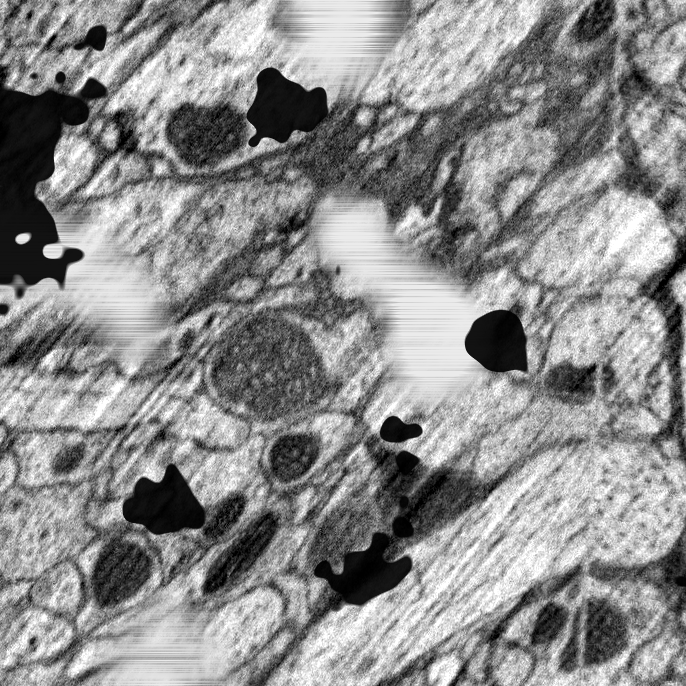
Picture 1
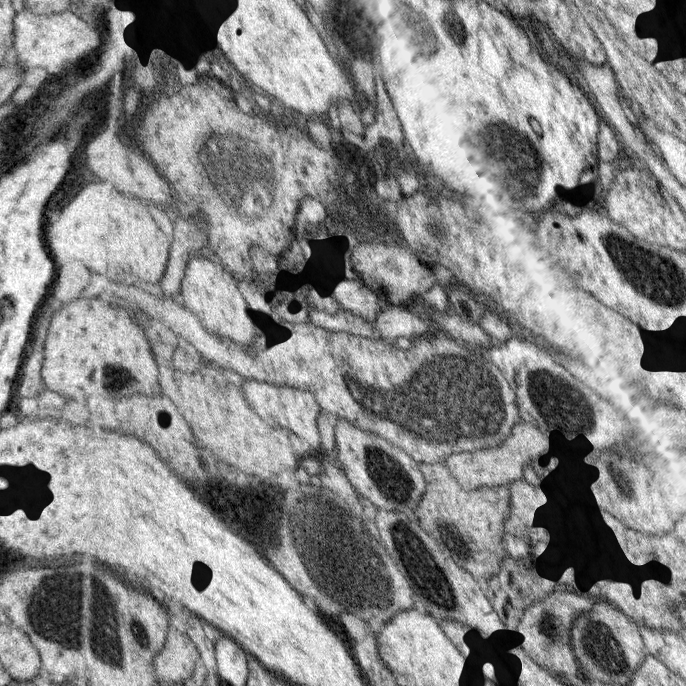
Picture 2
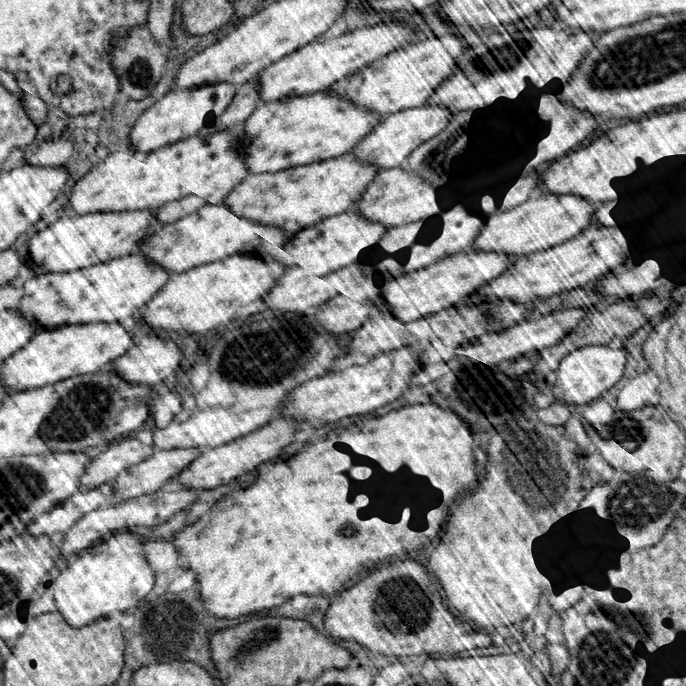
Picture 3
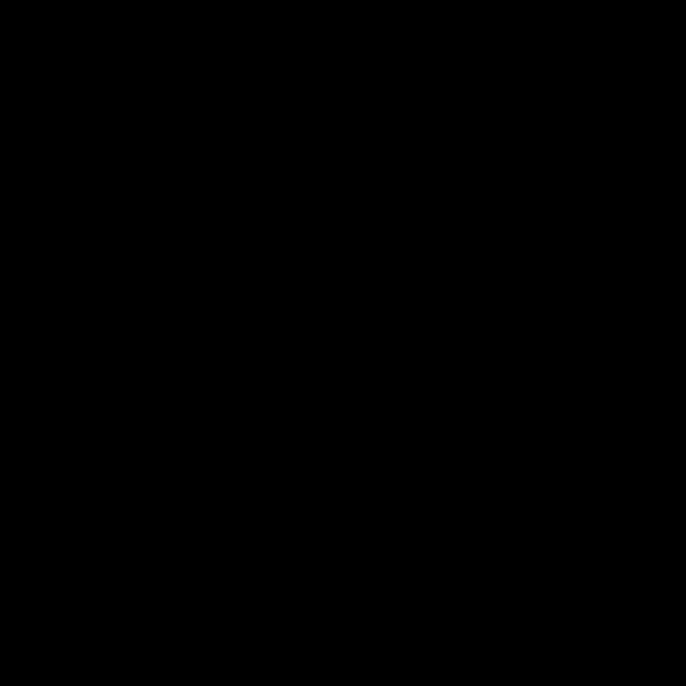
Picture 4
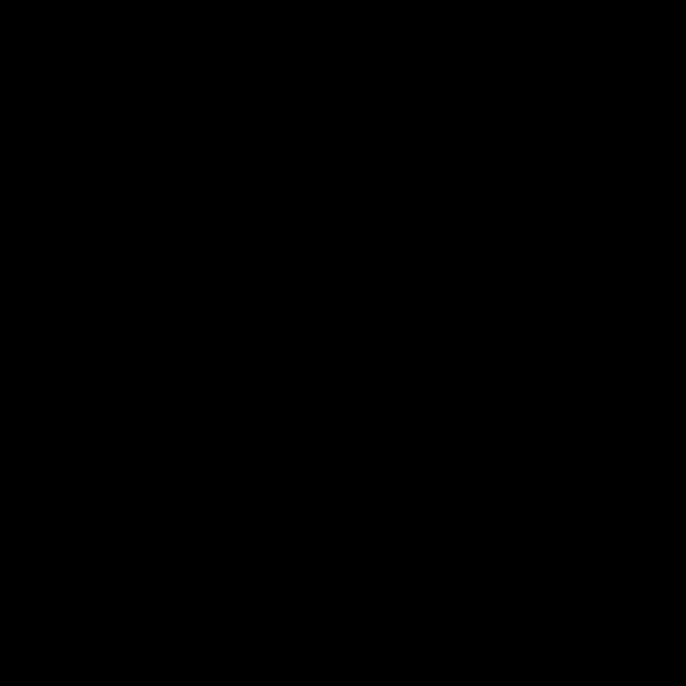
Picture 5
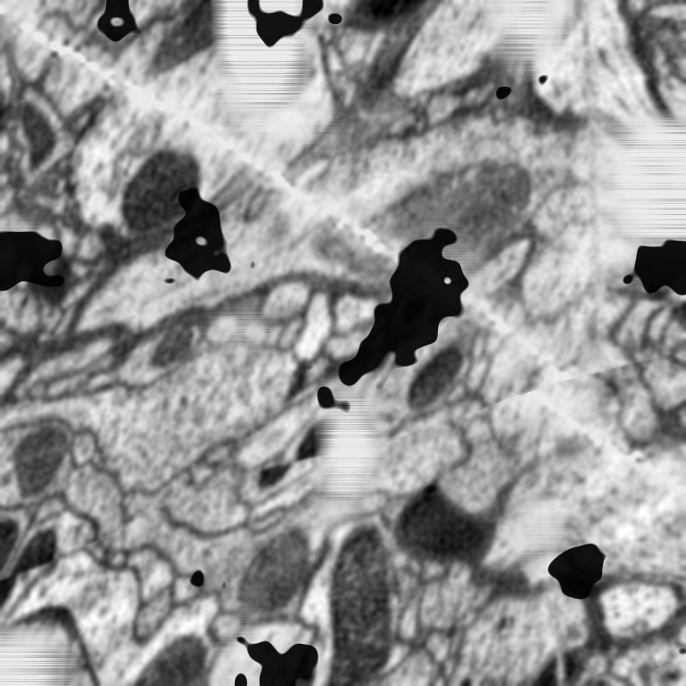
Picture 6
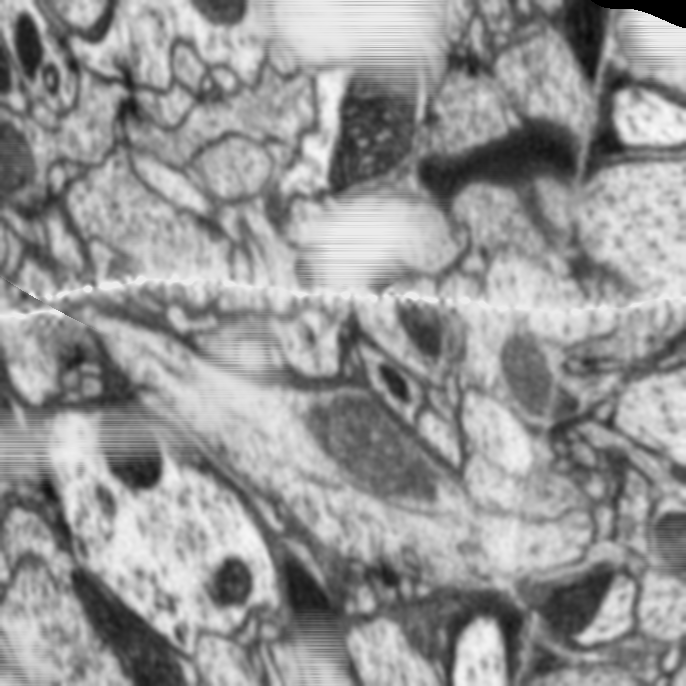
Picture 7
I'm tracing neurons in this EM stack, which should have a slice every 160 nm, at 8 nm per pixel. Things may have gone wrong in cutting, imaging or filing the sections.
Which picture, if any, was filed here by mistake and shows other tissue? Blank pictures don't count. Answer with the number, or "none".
3

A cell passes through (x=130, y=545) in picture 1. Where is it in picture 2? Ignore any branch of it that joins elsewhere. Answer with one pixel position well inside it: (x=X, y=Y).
(x=546, y=632)

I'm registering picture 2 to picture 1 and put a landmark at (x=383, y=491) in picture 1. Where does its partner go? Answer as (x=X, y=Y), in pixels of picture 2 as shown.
(x=301, y=498)

